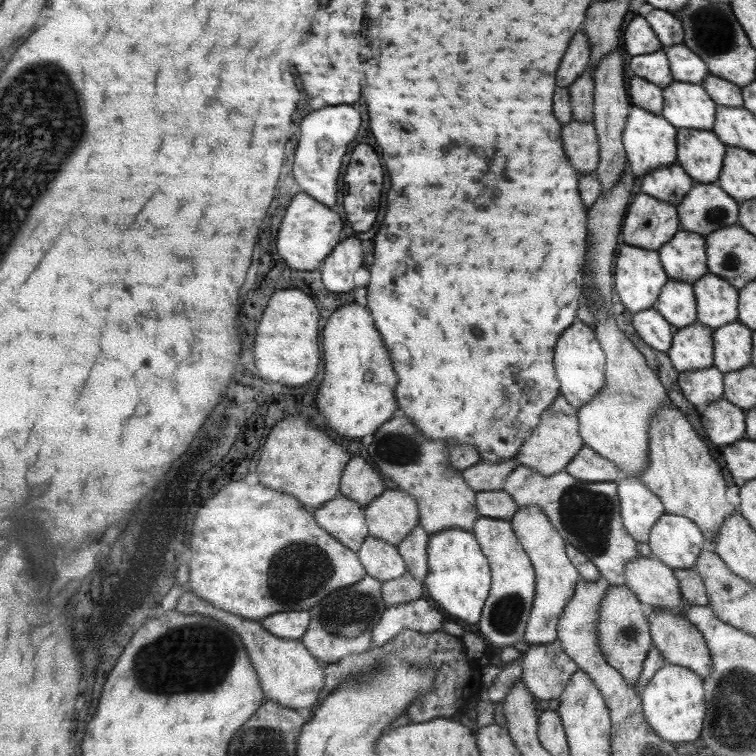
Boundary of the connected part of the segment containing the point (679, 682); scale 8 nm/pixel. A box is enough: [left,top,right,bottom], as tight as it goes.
[638,663,707,742]

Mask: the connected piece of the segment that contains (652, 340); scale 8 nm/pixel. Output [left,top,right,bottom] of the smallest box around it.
[631,308,674,353]

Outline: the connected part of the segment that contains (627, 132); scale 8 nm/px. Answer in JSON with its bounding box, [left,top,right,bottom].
[623,105,679,177]

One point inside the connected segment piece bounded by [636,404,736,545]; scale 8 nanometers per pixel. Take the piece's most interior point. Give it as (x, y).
(681, 472)

